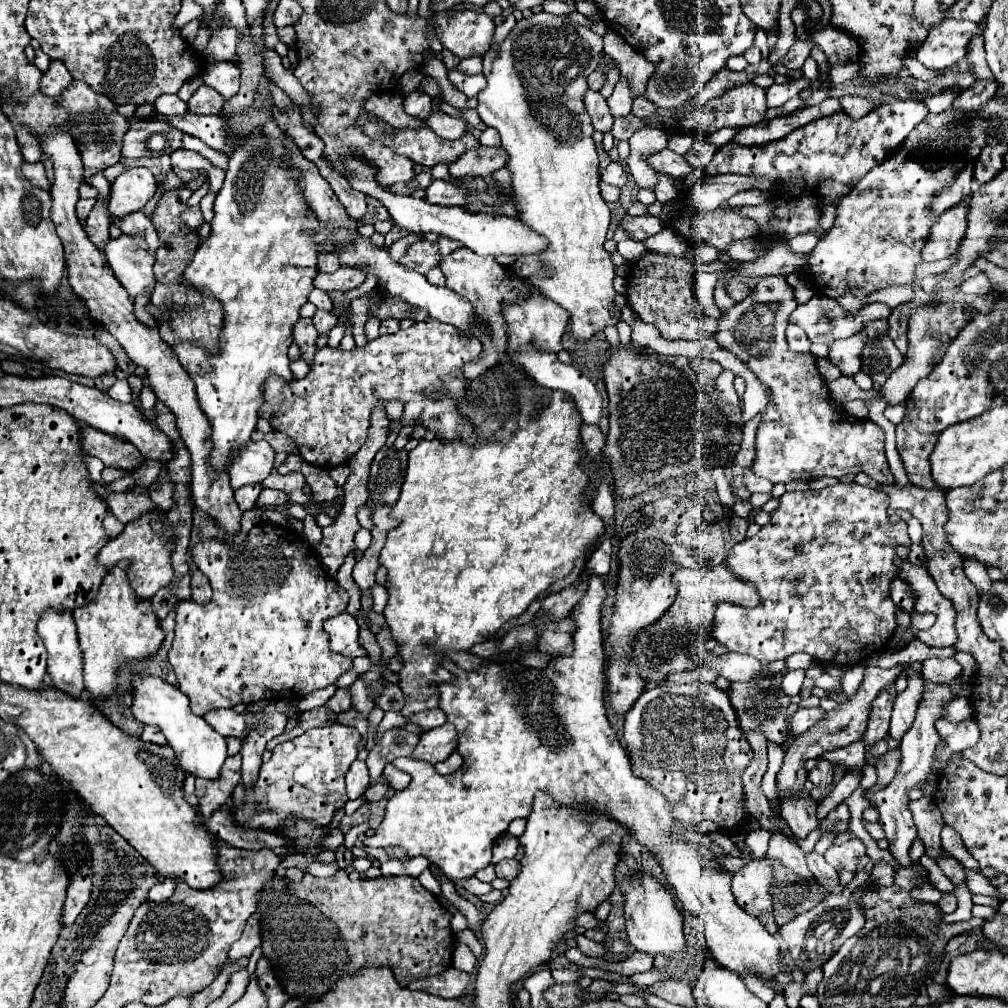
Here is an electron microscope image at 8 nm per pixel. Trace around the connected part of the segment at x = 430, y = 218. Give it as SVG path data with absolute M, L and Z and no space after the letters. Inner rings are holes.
M347 155L343 157L345 169L347 169L347 181L353 189L381 201L381 205L391 213L395 225L401 225L403 229L409 229L414 233L437 233L437 235L445 235L449 239L457 239L461 243L465 243L471 251L475 251L477 255L491 255L491 257L499 257L499 255L537 255L543 253L545 247L549 245L545 237L541 237L539 233L535 233L533 229L525 227L521 223L521 219L515 217L507 217L507 215L491 215L491 213L473 213L465 207L443 207L443 205L433 205L425 199L415 199L411 195L399 195L389 191L387 187L377 185L375 175L377 169L373 165L369 165L367 161L363 161L357 155Z

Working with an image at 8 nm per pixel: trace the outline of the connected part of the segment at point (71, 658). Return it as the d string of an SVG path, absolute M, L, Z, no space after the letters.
M47 609L37 625L39 637L43 639L49 659L47 659L47 669L49 675L55 683L55 687L59 691L65 691L73 697L79 697L83 691L83 665L81 665L81 649L77 645L77 627L73 621L73 611L65 609L65 611L57 611L57 609Z

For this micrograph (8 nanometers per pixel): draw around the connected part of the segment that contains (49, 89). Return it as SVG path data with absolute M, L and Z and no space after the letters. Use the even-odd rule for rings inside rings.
M51 61L49 69L43 73L41 77L41 93L49 95L49 97L59 97L61 91L71 83L71 75L67 71L67 67L63 65L63 61Z

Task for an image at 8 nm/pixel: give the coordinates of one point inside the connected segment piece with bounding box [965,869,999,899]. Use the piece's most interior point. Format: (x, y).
(979, 884)

